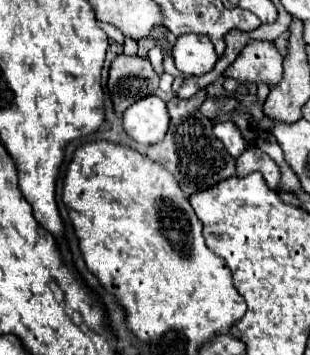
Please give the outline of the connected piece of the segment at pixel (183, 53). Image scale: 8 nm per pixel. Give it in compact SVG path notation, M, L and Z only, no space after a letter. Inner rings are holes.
M181 35L173 45L173 57L183 75L205 75L217 61L213 43L205 35Z

